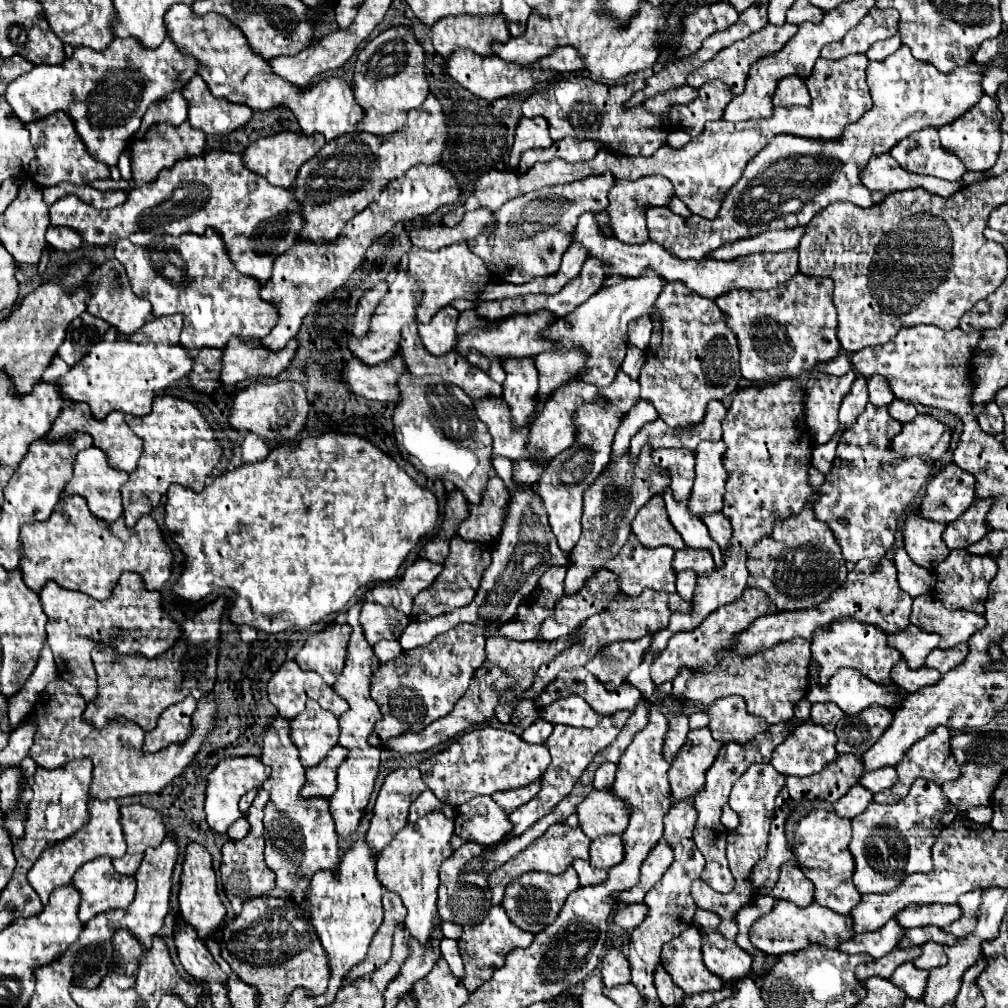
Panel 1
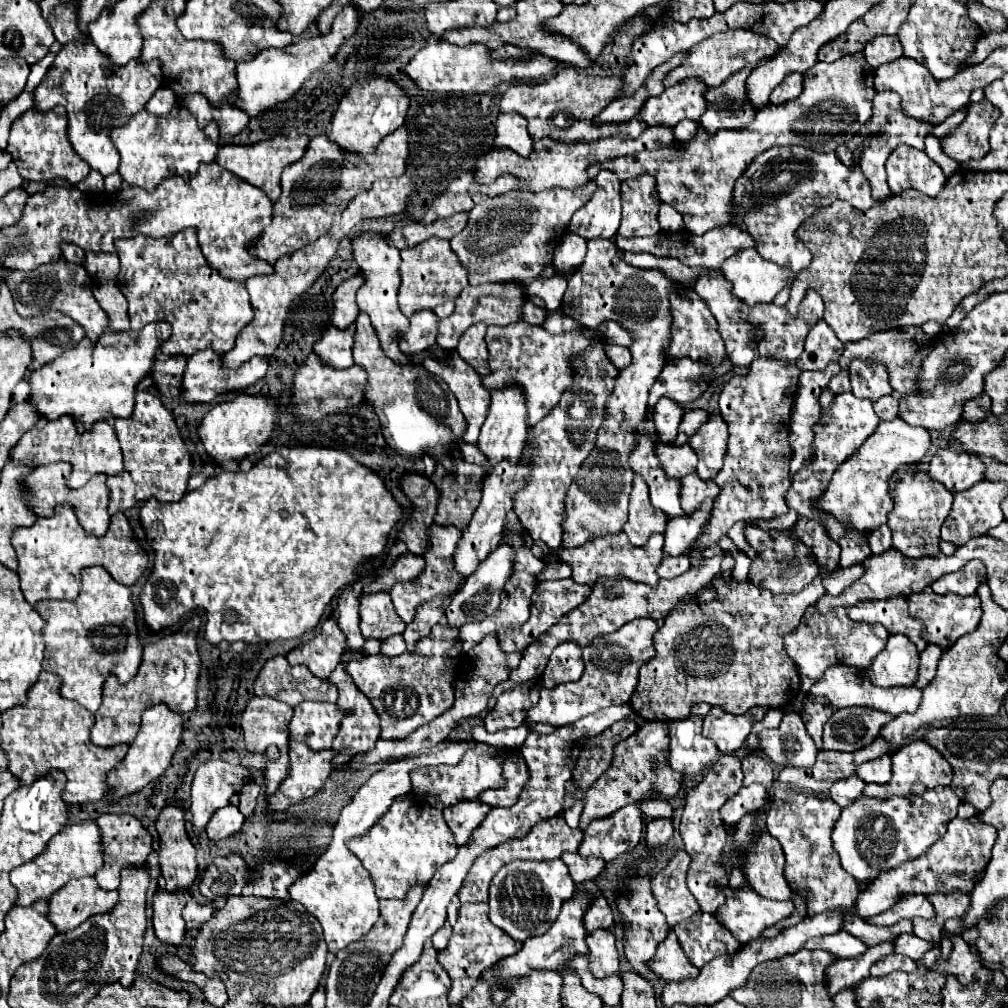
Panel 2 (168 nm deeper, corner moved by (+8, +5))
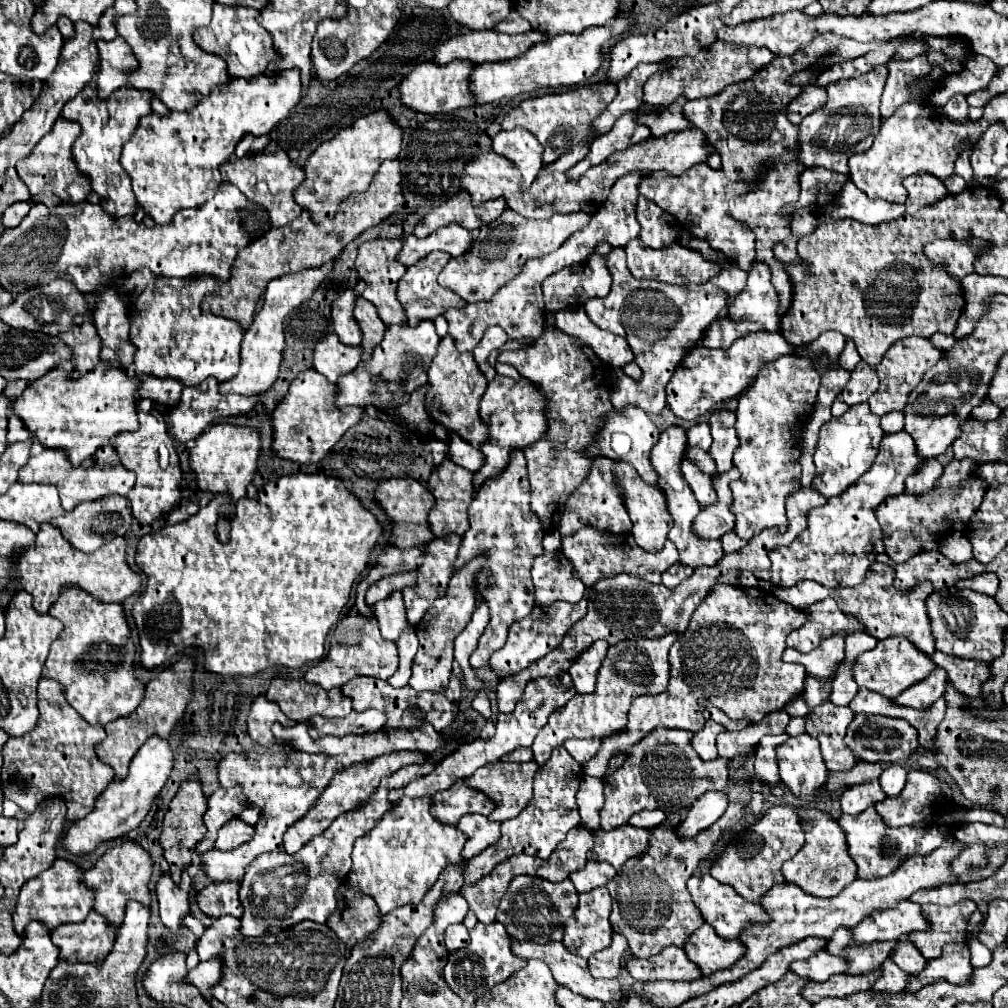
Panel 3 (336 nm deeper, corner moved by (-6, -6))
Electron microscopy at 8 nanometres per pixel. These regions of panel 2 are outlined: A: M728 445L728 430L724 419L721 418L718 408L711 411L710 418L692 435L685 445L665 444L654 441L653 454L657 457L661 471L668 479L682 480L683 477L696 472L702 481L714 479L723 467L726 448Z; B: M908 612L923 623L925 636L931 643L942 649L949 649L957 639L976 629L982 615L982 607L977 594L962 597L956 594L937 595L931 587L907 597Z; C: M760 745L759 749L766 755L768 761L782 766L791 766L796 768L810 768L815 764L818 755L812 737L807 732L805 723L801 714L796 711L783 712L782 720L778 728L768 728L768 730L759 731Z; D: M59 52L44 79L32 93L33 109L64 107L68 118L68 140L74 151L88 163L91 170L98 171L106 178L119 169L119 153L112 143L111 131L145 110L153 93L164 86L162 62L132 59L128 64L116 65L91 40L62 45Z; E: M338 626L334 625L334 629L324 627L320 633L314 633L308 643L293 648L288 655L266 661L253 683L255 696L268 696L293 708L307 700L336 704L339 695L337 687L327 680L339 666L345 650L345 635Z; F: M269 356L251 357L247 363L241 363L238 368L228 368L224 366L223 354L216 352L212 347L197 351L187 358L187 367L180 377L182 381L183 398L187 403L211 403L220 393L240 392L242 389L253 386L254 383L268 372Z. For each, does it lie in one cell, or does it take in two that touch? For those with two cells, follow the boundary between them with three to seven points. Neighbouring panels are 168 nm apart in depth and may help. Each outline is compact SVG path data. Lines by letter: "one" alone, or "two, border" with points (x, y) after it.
A: two, border (688, 444), (696, 455), (696, 471)
B: one
C: one
D: one
E: two, border (285, 656), (284, 658), (290, 664), (303, 664), (312, 673), (326, 680)
F: one

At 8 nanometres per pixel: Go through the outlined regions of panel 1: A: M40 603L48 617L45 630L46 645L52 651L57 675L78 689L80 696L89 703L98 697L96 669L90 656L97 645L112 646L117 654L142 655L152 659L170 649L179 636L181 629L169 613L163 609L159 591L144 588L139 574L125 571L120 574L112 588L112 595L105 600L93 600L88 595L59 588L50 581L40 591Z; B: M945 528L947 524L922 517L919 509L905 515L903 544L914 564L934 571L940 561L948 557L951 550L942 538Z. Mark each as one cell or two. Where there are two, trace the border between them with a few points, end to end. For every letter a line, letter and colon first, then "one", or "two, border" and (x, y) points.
A: one
B: one

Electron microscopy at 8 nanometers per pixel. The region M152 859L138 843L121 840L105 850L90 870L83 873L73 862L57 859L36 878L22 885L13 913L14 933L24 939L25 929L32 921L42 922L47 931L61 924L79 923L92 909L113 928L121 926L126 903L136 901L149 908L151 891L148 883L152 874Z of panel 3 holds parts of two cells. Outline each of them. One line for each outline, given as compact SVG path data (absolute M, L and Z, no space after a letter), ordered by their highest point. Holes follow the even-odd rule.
M121 840L120 844L105 850L98 862L83 873L81 883L86 889L94 891L94 912L101 914L109 926L118 928L122 924L128 901L136 901L146 908L150 907L151 891L148 883L152 872L152 859L149 853L138 843Z
M57 859L48 870L22 885L13 913L14 933L24 939L25 929L32 921L42 922L47 931L61 924L84 921L93 909L94 891L83 886L82 876L83 872L73 862Z

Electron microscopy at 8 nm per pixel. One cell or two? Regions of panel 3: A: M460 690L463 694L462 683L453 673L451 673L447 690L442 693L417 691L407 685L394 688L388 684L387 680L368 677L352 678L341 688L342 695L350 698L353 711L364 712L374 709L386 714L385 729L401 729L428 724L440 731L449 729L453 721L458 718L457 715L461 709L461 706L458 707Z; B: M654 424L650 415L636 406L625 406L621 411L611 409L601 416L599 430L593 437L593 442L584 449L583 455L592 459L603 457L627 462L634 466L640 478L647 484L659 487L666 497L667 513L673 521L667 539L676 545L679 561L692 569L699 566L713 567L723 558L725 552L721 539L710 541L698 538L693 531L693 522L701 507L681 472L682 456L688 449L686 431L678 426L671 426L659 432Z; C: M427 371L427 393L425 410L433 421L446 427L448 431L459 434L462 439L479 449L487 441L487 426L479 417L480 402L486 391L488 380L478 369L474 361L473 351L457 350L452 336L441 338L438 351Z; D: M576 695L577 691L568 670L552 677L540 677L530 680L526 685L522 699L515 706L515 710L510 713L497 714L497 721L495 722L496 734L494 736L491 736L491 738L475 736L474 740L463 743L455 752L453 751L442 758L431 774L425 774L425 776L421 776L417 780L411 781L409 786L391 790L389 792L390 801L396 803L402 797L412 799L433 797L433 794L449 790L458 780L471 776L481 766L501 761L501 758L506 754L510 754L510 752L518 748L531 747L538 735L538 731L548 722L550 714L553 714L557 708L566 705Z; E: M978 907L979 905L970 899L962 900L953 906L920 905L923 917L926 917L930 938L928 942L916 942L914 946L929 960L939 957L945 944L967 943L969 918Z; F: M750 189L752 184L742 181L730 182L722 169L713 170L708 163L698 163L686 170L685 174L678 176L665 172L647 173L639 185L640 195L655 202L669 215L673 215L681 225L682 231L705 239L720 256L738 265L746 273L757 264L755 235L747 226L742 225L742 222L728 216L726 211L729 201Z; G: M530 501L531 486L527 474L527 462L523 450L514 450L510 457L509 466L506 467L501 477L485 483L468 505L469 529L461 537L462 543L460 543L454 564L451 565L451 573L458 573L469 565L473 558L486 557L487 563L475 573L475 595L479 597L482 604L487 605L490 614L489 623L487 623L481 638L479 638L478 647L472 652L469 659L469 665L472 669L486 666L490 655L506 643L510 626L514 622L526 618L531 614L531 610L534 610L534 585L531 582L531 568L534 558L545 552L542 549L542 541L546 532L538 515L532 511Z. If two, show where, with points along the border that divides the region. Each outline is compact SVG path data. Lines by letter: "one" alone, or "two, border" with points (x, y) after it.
A: one
B: two, border (660, 432), (649, 453), (649, 461), (657, 476), (657, 484), (659, 486)
C: one
D: one
E: one
F: one
G: one

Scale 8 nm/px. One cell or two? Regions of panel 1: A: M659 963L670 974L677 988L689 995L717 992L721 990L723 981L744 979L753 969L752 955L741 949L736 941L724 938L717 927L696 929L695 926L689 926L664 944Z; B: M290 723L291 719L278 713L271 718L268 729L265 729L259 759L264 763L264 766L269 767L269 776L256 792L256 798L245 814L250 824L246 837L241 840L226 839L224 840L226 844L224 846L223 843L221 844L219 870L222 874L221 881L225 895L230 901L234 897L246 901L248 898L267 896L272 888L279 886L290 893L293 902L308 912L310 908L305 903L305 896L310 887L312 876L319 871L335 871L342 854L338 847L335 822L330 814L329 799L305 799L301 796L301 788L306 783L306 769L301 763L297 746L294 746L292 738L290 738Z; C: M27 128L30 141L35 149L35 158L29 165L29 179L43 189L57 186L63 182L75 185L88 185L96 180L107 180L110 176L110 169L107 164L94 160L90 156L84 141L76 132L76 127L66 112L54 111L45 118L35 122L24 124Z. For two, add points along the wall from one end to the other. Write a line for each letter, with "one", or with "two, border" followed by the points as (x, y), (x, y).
A: two, border (699, 929), (703, 964), (722, 981)
B: two, border (261, 788), (269, 796), (262, 811), (263, 857), (265, 865), (274, 874), (276, 885)
C: one

